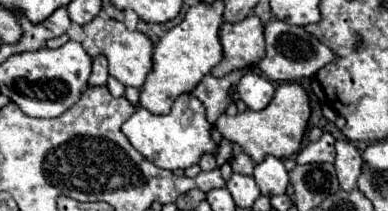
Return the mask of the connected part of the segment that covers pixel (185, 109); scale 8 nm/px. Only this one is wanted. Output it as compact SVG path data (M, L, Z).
M180 95L168 115L152 115L146 109L134 111L134 115L122 125L122 133L150 163L160 169L174 171L196 165L202 153L216 149L216 143L210 139L210 127L212 125L206 121L204 105L192 95Z

